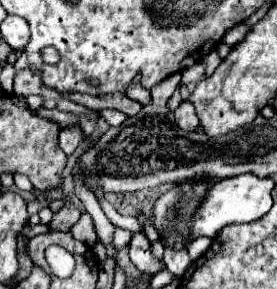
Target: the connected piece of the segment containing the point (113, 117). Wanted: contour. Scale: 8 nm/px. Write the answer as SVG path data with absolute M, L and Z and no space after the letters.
M104 109L98 111L98 114L105 118L105 121L108 123L109 126L119 127L126 121L127 115L115 110L115 109Z

